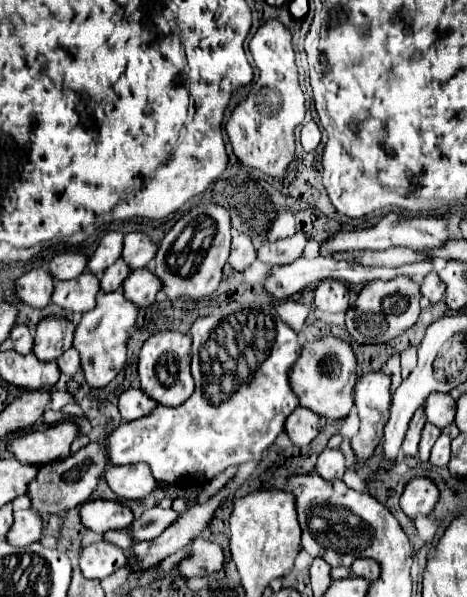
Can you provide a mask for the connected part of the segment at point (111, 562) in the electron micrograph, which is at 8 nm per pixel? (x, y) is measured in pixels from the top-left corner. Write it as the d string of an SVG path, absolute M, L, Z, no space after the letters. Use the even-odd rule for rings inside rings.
M98 539L92 545L80 549L78 565L84 577L104 579L126 565L126 555L118 545Z

